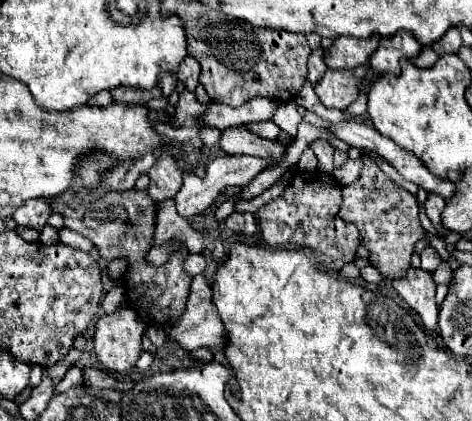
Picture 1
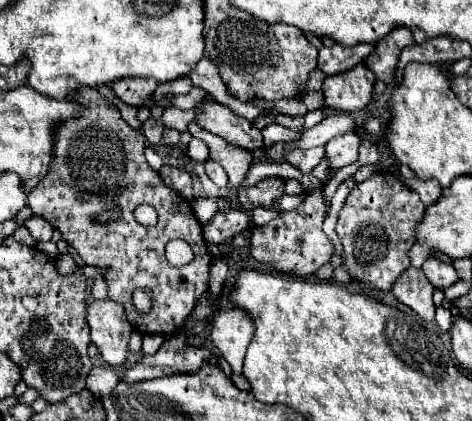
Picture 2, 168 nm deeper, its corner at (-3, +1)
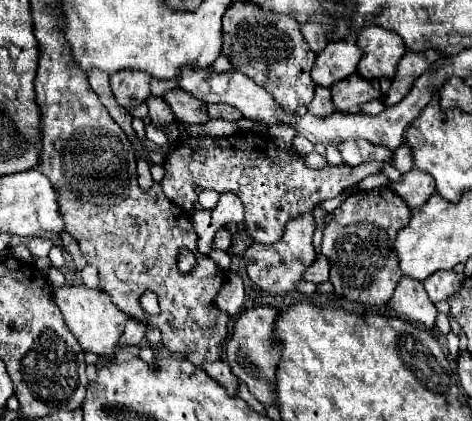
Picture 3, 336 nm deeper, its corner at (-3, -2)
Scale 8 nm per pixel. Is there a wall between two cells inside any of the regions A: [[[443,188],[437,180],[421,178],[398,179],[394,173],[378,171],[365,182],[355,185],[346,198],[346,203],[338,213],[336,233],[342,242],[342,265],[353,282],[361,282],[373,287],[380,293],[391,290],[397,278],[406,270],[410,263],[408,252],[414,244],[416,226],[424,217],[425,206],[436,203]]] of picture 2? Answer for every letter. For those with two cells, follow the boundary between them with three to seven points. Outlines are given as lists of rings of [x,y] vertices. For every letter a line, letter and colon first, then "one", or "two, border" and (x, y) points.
A: two, border (403, 179), (403, 183), (409, 189), (412, 189), (425, 205)

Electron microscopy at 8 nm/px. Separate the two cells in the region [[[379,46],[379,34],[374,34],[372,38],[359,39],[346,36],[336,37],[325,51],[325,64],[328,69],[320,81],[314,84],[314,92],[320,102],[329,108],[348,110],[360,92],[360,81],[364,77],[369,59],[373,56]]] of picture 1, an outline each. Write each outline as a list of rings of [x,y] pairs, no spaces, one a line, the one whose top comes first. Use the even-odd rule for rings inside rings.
[[[379,34],[372,38],[359,39],[346,36],[336,37],[325,51],[325,64],[336,70],[353,70],[368,66],[369,59],[379,46]]]
[[[366,66],[353,70],[328,68],[322,79],[314,84],[314,92],[325,107],[347,111],[357,99],[366,69]]]

